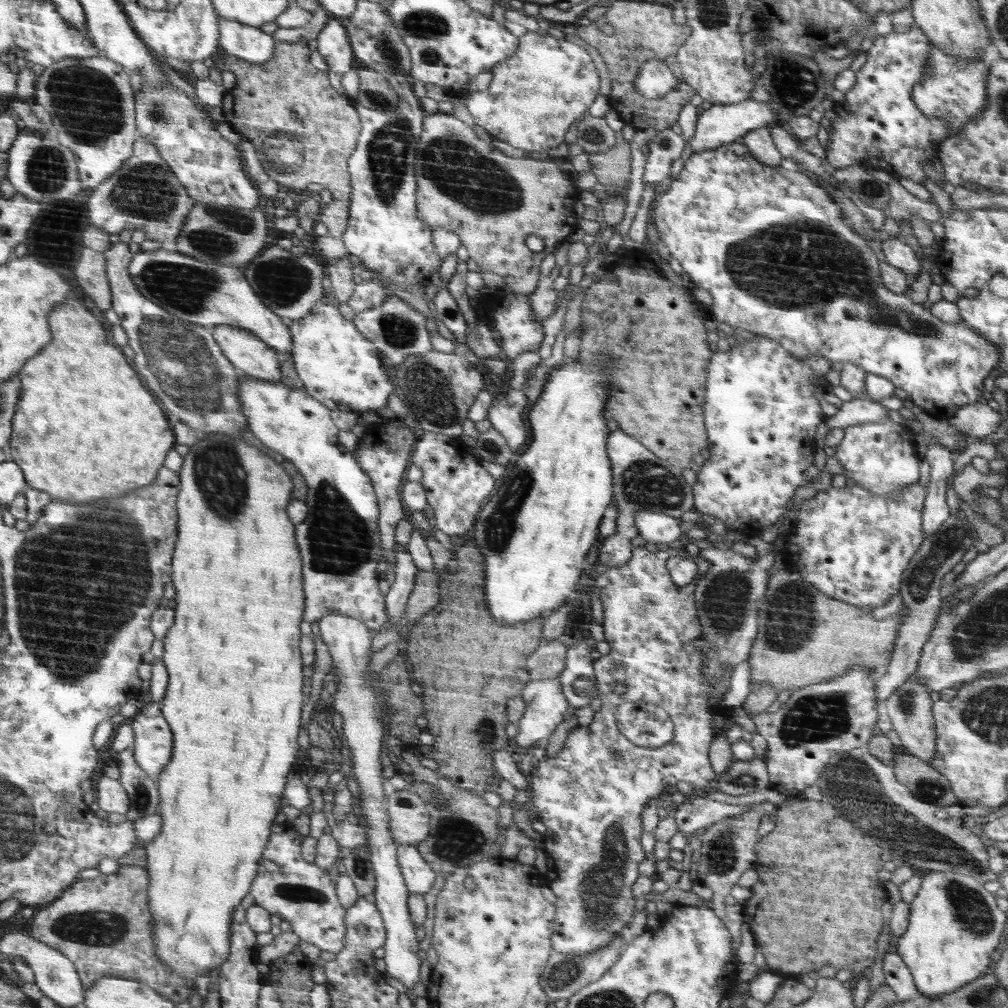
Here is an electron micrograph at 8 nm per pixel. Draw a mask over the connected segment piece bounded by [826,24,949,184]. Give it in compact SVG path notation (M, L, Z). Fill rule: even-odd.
M914 24L908 32L898 33L892 31L891 33L884 35L883 37L878 37L876 41L874 41L873 45L867 52L866 63L864 64L864 66L862 66L861 70L856 73L856 83L845 93L846 99L834 106L834 110L836 114L838 114L838 117L836 117L834 121L831 121L832 129L830 129L829 133L830 141L828 141L828 151L826 151L826 155L830 164L832 164L832 166L836 170L847 166L859 166L864 167L865 169L875 168L876 170L884 170L898 178L909 178L914 182L924 184L924 178L926 175L924 174L922 167L920 167L920 164L924 162L924 164L932 165L931 160L934 154L938 154L939 152L939 150L936 150L936 147L932 145L932 141L930 141L930 139L938 138L941 141L941 143L938 144L940 148L941 144L949 138L949 132L947 131L947 122L945 122L945 120L941 120L941 118L935 118L935 116L933 116L932 118L925 116L925 113L922 112L916 104L914 104L912 97L914 86L916 86L917 82L925 75L925 72L929 69L930 45L932 45L931 40L928 36L926 36L926 33L916 24Z

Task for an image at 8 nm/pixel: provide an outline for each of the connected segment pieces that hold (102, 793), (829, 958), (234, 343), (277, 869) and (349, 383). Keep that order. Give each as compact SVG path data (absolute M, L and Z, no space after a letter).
M104 775L99 780L97 800L99 806L108 813L127 814L131 809L131 798L121 779Z
M788 798L780 805L776 810L776 825L775 828L769 832L766 836L762 837L760 843L756 844L756 863L760 864L760 868L766 868L766 870L758 870L758 884L754 884L750 888L752 890L752 898L740 903L743 915L746 915L746 922L754 924L754 930L751 930L756 934L757 946L760 944L760 950L764 954L766 963L771 972L784 972L786 974L792 974L799 978L801 975L807 972L818 971L822 966L833 966L839 970L850 970L853 974L859 972L866 972L866 966L871 966L876 958L876 938L880 936L880 930L884 928L884 916L880 912L880 906L886 904L888 900L888 894L884 890L885 882L878 880L878 870L882 866L882 860L880 860L880 854L882 854L882 848L876 844L876 837L866 834L858 826L855 826L851 821L842 817L837 809L825 800L808 800L796 799L793 803L788 801Z
M225 324L215 327L215 337L244 376L265 381L282 380L278 352L254 333Z
M286 821L272 826L272 834L258 861L258 876L252 881L250 895L255 905L290 922L299 938L321 951L340 953L346 946L346 910L337 894L338 873L321 869L301 857L304 835Z
M329 296L319 300L304 318L292 321L289 329L293 335L291 352L295 371L301 378L303 387L306 388L309 396L321 401L321 404L326 405L326 408L334 411L354 412L358 417L364 412L377 412L377 410L388 406L389 396L396 392L392 386L396 386L396 384L382 369L383 354L373 341L358 332L353 322L342 318L338 308L332 306L332 299Z

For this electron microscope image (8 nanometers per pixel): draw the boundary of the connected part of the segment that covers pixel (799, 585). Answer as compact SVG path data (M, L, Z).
M783 568L769 577L764 601L758 611L758 632L747 658L750 664L750 685L756 687L768 683L778 693L782 690L793 692L806 685L830 681L832 677L838 677L838 674L845 674L845 670L855 664L885 669L894 654L903 616L905 608L901 604L894 615L878 620L867 608L826 596L826 593L820 592L813 584L804 580L799 572Z

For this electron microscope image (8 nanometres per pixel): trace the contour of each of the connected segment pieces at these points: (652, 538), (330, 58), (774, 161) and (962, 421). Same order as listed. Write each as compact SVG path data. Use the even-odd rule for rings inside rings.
M639 510L635 514L635 522L639 536L646 540L650 547L660 543L672 543L683 534L678 526L680 518L672 518L667 514Z
M330 16L326 26L317 36L317 53L324 58L328 65L328 81L341 95L347 95L342 86L342 75L352 69L354 62L353 48L351 47L345 21Z
M770 126L749 131L739 141L749 148L754 158L764 162L764 166L781 166L785 164L781 152L774 144Z
M976 402L961 407L956 416L952 416L948 422L960 433L982 440L988 435L994 434L1001 425L1001 421L1000 414L990 408L988 404Z

